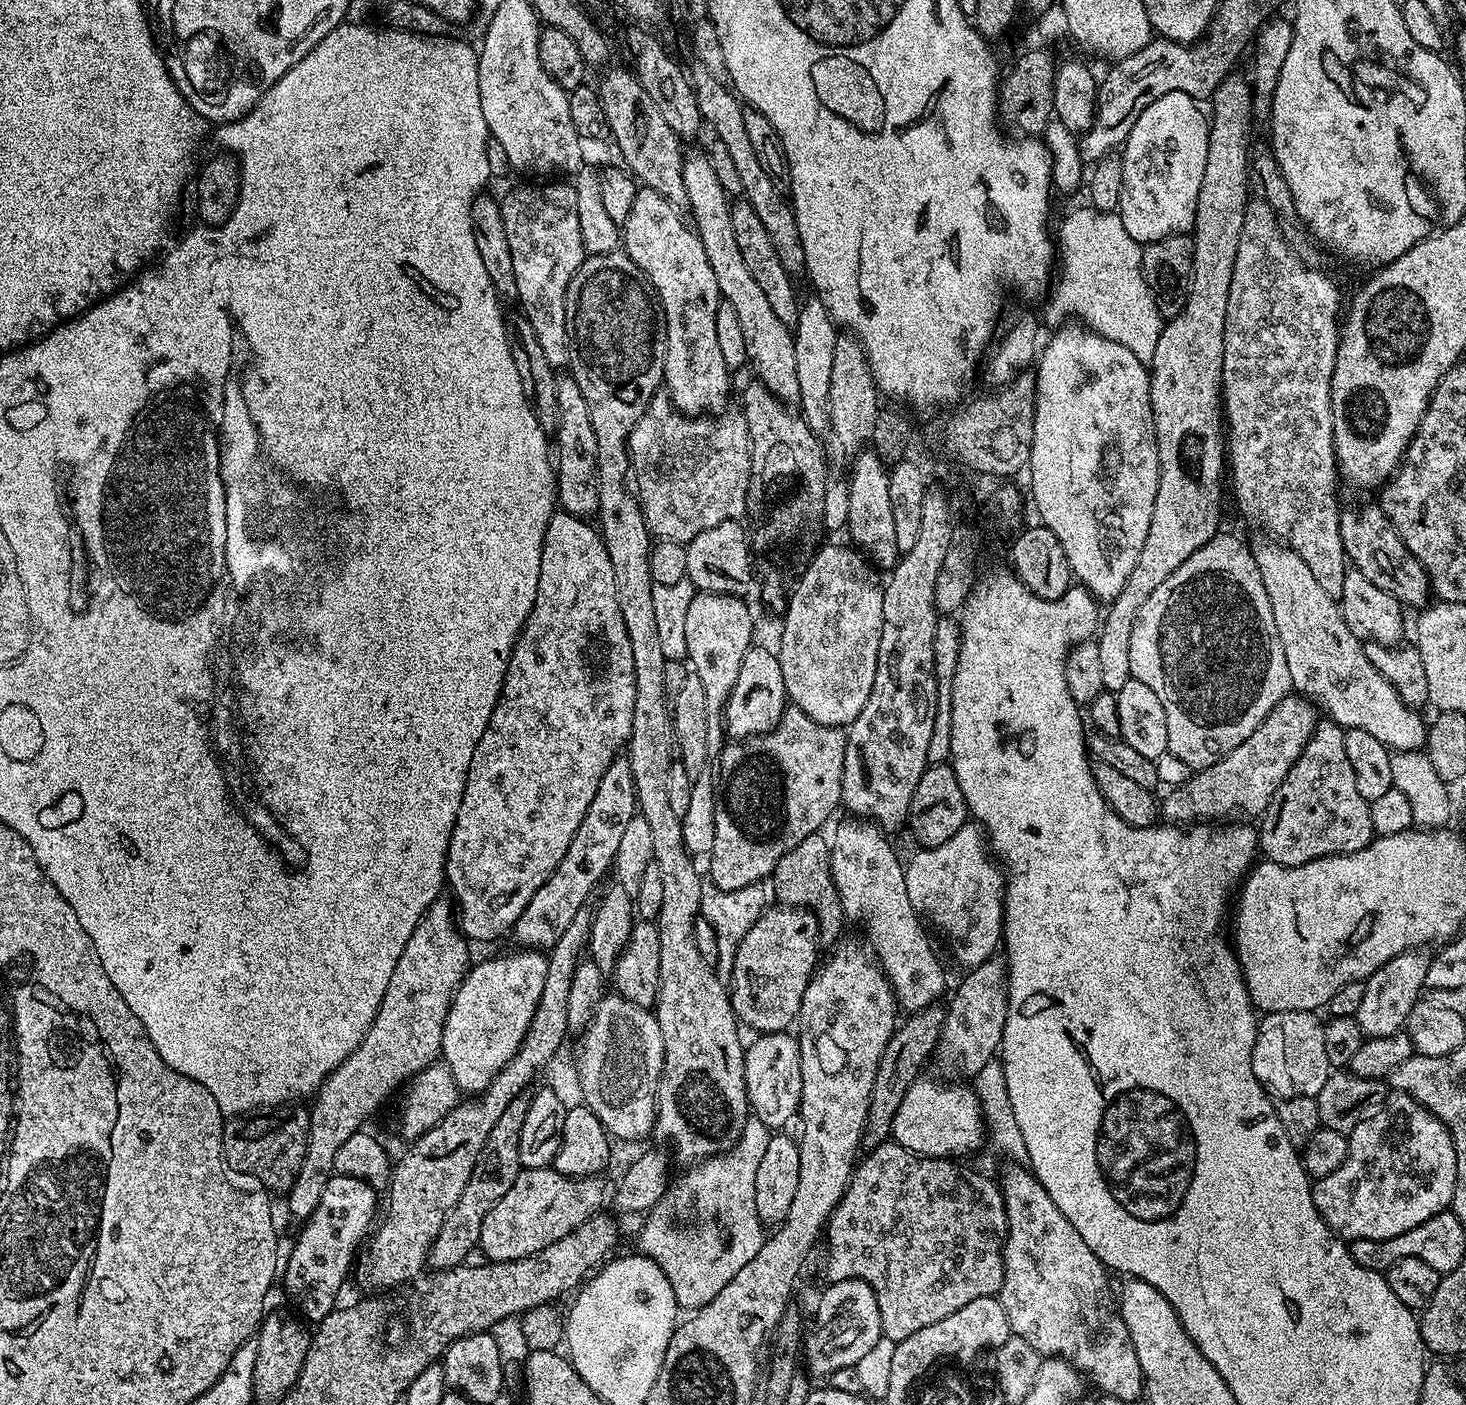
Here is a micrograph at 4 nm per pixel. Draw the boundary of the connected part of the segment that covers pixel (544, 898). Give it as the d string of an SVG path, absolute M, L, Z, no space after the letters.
M618 758L608 767L606 774L602 774L598 782L598 791L594 794L594 802L590 802L590 810L586 810L586 818L582 818L582 826L578 826L578 834L574 834L574 839L570 842L570 850L566 850L566 858L558 862L554 874L550 874L550 878L546 878L546 882L538 886L538 894L534 894L534 898L530 898L530 906L522 910L514 929L514 937L516 936L517 942L520 943L517 945L521 949L551 950L558 942L558 938L562 938L566 926L574 922L574 914L578 914L578 910L589 903L588 895L596 887L597 889L601 887L600 879L612 872L614 854L618 854L622 833L625 832L630 818L637 815L637 812L636 787L632 771L627 759Z

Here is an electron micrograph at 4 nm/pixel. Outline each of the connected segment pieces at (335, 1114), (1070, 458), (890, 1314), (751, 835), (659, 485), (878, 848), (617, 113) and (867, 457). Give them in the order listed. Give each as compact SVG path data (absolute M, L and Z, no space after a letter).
M451 899L436 900L426 910L426 914L418 922L414 934L410 934L410 942L406 942L406 950L402 950L402 958L398 958L398 966L394 966L394 974L390 974L390 982L386 985L386 994L382 994L382 1002L370 1030L366 1030L366 1038L346 1058L346 1062L338 1065L333 1072L324 1079L319 1091L314 1094L313 1104L310 1104L311 1118L308 1131L306 1158L302 1162L302 1169L289 1188L288 1210L292 1214L307 1216L314 1212L326 1183L333 1176L334 1157L338 1149L351 1134L361 1131L363 1124L372 1117L390 1096L400 1087L403 1089L413 1078L422 1072L427 1072L432 1064L441 1059L440 1047L443 1040L443 1026L446 1024L447 1012L451 1008L452 1000L456 996L464 976L470 969L468 962L469 941L460 931L457 913Z
M1076 322L1065 323L1061 332L1052 336L1048 345L1043 345L1035 365L1036 403L1032 409L1032 449L1026 476L1032 479L1032 500L1036 503L1036 512L1040 515L1039 523L1045 528L1054 530L1054 538L1062 542L1062 550L1072 567L1073 577L1087 588L1097 601L1111 602L1122 594L1126 580L1130 578L1130 570L1134 570L1134 562L1138 562L1138 554L1142 554L1142 545L1146 542L1146 534L1150 534L1150 518L1154 514L1154 498L1158 494L1160 481L1160 463L1158 462L1158 446L1156 445L1156 427L1152 417L1150 402L1150 372L1146 364L1139 361L1126 346L1102 337L1098 333L1081 326Z
M885 1142L867 1153L868 1157L857 1163L848 1188L832 1216L826 1225L826 1240L828 1236L828 1261L824 1264L824 1272L829 1281L861 1280L866 1282L874 1290L878 1310L880 1311L880 1330L882 1336L892 1341L905 1340L910 1334L922 1330L925 1326L931 1326L946 1314L954 1314L954 1310L962 1310L966 1302L974 1302L974 1298L986 1298L996 1296L1004 1281L1004 1253L1002 1251L1004 1240L1008 1237L1008 1218L1004 1209L1004 1196L1000 1192L999 1183L993 1177L983 1177L964 1168L960 1162L953 1162L948 1158L935 1156L919 1156L902 1145L895 1142Z
M795 706L785 707L774 730L747 740L725 743L720 751L718 772L718 803L714 814L714 846L707 857L712 880L721 892L742 890L771 877L782 854L790 854L798 842L817 835L820 827L842 804L842 774L848 737L843 727L820 725Z
M658 394L648 404L648 408L642 414L634 426L634 430L628 435L628 462L630 465L630 476L636 479L634 484L634 495L640 501L642 518L648 527L648 535L656 540L673 540L679 544L687 545L688 541L693 540L702 530L710 530L710 526L718 526L718 522L727 520L740 520L748 511L748 491L750 490L750 474L752 473L752 443L748 433L748 423L743 411L725 411L723 414L705 414L703 416L685 416L683 412L677 410L672 405L672 401L667 395Z
M847 818L836 828L836 833L830 836L830 870L834 878L834 886L840 895L842 910L849 921L857 920L864 924L868 931L867 943L874 953L879 965L884 970L884 975L892 984L892 990L896 993L896 1002L905 1013L913 1014L921 1012L923 1008L929 1008L937 1003L944 992L944 968L924 933L924 928L919 924L918 913L910 904L909 895L906 892L906 878L904 877L905 865L896 857L892 844L880 825L863 818Z
M609 67L598 83L602 110L606 114L611 139L616 139L616 148L624 159L623 167L643 187L662 194L662 198L669 200L675 208L687 209L686 182L682 182L685 157L683 150L680 150L682 141L674 134L674 130L670 130L670 125L663 120L658 106L654 106L650 94L642 90L635 75L627 67L624 68Z
M872 450L861 451L853 460L852 476L849 479L850 510L848 511L847 532L850 532L851 543L869 560L870 564L879 571L888 572L895 568L901 553L895 539L894 512L891 509L888 468L880 461Z

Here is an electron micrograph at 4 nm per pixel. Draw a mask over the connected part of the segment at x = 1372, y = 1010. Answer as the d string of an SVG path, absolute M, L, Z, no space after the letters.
M1413 950L1392 956L1364 981L1362 1006L1358 1006L1355 1018L1365 1037L1376 1039L1393 1036L1407 1025L1410 1010L1414 1010L1425 991L1424 975L1432 961L1432 956L1426 953L1424 950Z

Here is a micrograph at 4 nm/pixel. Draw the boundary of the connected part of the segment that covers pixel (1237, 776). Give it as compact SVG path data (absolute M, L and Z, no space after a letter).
M1289 694L1281 698L1278 706L1274 706L1274 710L1270 710L1270 714L1266 714L1266 718L1260 723L1258 730L1254 730L1254 734L1250 734L1250 738L1246 738L1246 742L1242 742L1242 746L1234 746L1234 750L1230 750L1230 754L1226 754L1208 768L1193 771L1188 781L1173 787L1168 792L1169 796L1162 800L1163 819L1165 816L1168 819L1165 821L1168 822L1228 822L1233 818L1263 817L1278 786L1282 786L1282 778L1286 778L1286 774L1290 774L1290 766L1294 766L1294 762L1298 762L1306 742L1312 737L1312 732L1318 723L1316 712L1318 713L1317 705L1299 694Z

